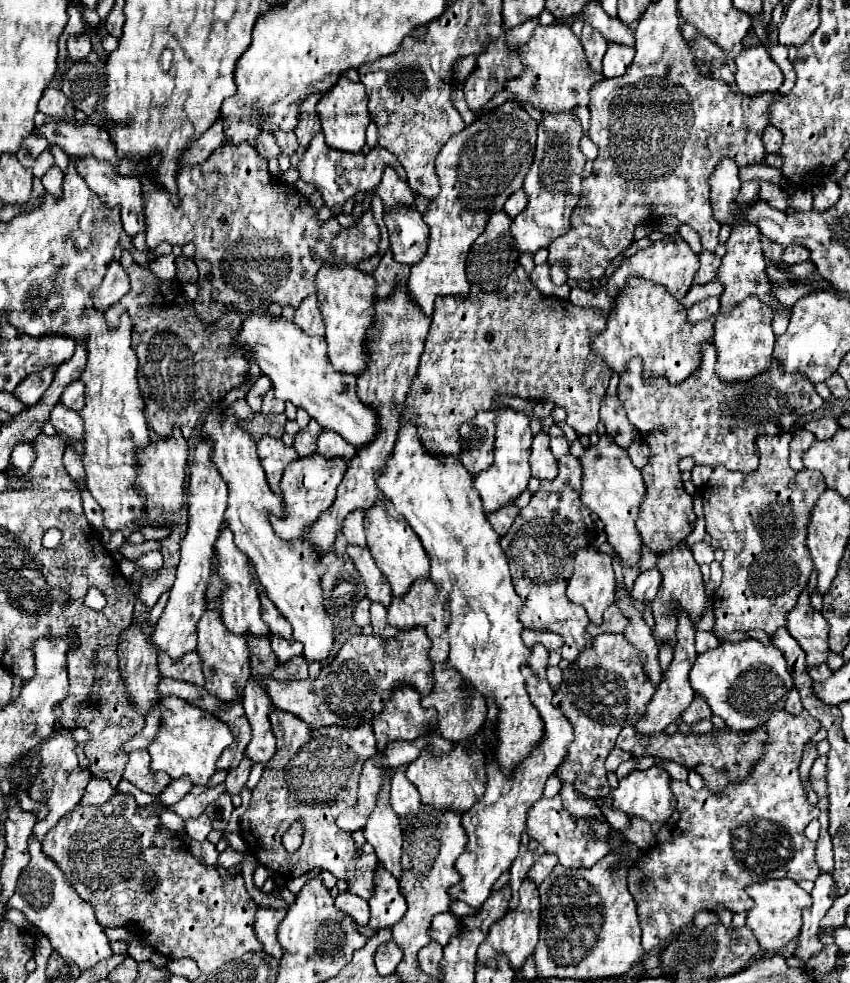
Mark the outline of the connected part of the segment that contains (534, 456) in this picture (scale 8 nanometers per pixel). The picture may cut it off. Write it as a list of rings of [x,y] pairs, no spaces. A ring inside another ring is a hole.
[[[548,433],[534,435],[532,453],[530,453],[530,469],[532,469],[532,477],[536,479],[552,481],[556,477],[558,461],[556,457],[552,457],[552,451],[548,445]]]

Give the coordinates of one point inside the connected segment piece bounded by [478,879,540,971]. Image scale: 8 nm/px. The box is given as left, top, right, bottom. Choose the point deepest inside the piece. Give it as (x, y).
(516, 934)

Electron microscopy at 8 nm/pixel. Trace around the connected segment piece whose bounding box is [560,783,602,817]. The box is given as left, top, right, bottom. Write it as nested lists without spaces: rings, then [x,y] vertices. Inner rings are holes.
[[[570,783],[562,787],[560,797],[564,801],[564,807],[574,815],[574,817],[600,817],[600,807],[596,805],[594,799],[580,795]]]

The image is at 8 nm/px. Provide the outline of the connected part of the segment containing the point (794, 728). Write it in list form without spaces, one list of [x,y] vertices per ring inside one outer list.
[[[778,711],[772,713],[772,717],[766,721],[766,727],[768,743],[764,745],[764,757],[756,763],[756,769],[750,773],[750,777],[740,785],[730,785],[722,795],[712,795],[706,787],[694,791],[688,783],[672,781],[672,793],[678,799],[676,809],[680,813],[680,821],[676,823],[676,829],[672,829],[672,841],[654,845],[644,853],[644,857],[640,857],[636,865],[638,875],[644,879],[644,887],[642,893],[632,893],[632,897],[638,905],[644,951],[656,951],[674,933],[674,929],[690,927],[694,913],[700,909],[712,911],[714,905],[724,905],[734,913],[748,911],[752,907],[752,899],[744,891],[746,885],[782,877],[788,877],[796,883],[804,879],[816,881],[820,875],[820,867],[816,863],[816,843],[808,841],[804,835],[806,825],[812,819],[818,819],[820,811],[808,801],[798,775],[804,745],[812,741],[820,723],[808,711],[802,711],[800,715]]]

